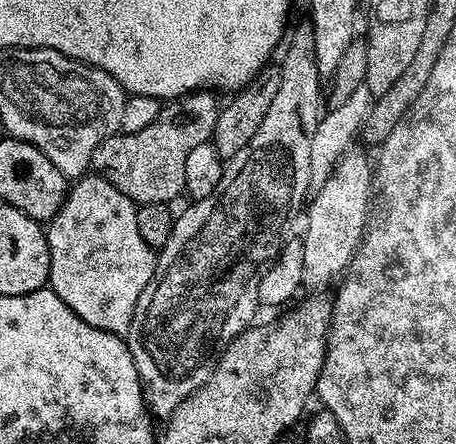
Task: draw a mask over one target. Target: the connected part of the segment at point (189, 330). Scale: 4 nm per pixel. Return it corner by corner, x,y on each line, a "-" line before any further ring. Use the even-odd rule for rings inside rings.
310,18
304,19
303,24
295,28
291,38
289,35
284,44
285,48
286,53
282,56
282,64
280,63
280,71
282,73
280,90
276,90
276,98
272,98
272,106
268,106
268,114
264,114
264,122
260,122
260,130
256,130
256,134
252,134
252,142
248,142
248,146
244,146
235,156
231,156
225,161
222,177
220,178
220,186
216,186
216,190
212,190
212,194
208,194
208,198
200,198
199,200
187,203
187,208
182,213
179,211
175,215
174,225
172,226
172,238
168,238
166,245
157,253
152,278
148,282
148,286
144,286
144,294
140,294
140,302
136,302
132,326
126,331
124,339
130,348
132,362
136,362
136,374
140,374
145,406
155,417
158,415
162,416
161,418
169,418
172,410
176,410
176,406
180,406
180,402
184,402
184,398
188,398
197,388
204,386
204,382
208,382
212,370
218,364
222,351
245,328
251,327
255,323
256,317
254,317
254,311
259,311
260,308
258,287
260,286
262,273
278,257
279,252
282,250
282,245
286,243
288,237
293,233
290,231
294,228
294,219
297,216
299,219
303,215
304,205
307,203
308,193
310,192
312,134
316,130
316,126
324,111
324,84
318,75
316,39
313,37
313,22

